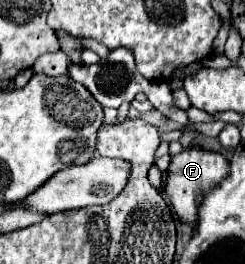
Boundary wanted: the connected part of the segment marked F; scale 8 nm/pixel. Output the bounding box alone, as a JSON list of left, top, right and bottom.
[165,149,229,225]

